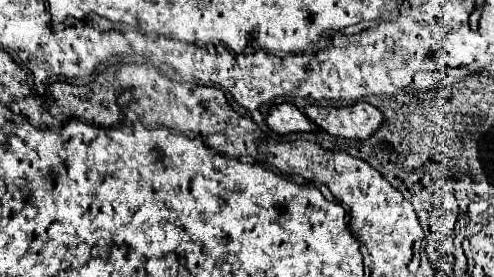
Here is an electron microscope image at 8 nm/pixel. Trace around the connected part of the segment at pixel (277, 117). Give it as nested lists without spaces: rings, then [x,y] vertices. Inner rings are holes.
[[[281,103],[271,109],[265,119],[267,127],[279,135],[287,135],[293,131],[315,131],[317,127],[307,121],[307,115],[301,113],[293,103]]]

